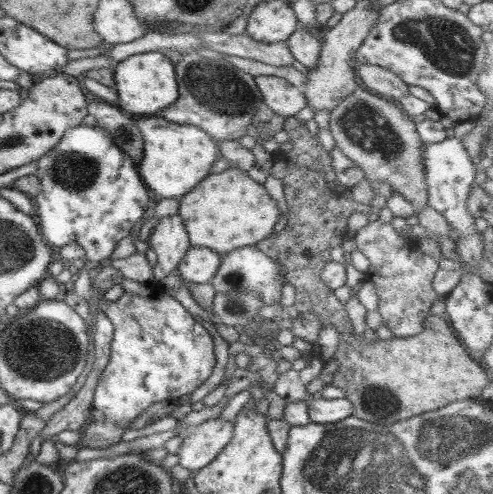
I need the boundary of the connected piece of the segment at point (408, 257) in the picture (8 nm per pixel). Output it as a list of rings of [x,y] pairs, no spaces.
[[[375,218],[353,237],[357,250],[370,261],[364,273],[367,281],[374,284],[379,296],[379,307],[383,323],[394,337],[416,336],[423,331],[430,306],[440,298],[433,289],[432,279],[439,269],[439,264],[431,255],[424,254],[415,242],[400,236],[388,223],[380,223]]]

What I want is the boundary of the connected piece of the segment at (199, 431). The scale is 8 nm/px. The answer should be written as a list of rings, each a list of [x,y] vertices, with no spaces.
[[[219,417],[218,419],[208,419],[199,426],[190,427],[183,430],[182,445],[176,454],[179,458],[179,464],[182,468],[192,470],[193,474],[199,471],[202,467],[210,464],[218,453],[220,453],[232,439],[232,422],[226,422],[226,419]]]

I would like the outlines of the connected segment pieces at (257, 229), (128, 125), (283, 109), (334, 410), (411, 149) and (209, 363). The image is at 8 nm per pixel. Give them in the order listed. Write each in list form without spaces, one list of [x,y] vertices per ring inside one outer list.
[[[235,167],[204,177],[179,200],[178,212],[191,245],[211,248],[221,256],[270,237],[274,225],[281,218],[276,201],[270,197],[264,185]]]
[[[96,99],[88,102],[87,113],[94,116],[98,127],[104,129],[114,144],[131,156],[138,166],[143,155],[143,140],[136,121],[119,107]]]
[[[268,75],[254,77],[262,95],[262,106],[270,108],[280,116],[296,116],[307,105],[307,98],[285,78]]]
[[[308,394],[303,402],[308,406],[308,415],[314,423],[336,423],[350,417],[354,412],[352,404],[346,398],[326,400],[322,397],[316,400]]]
[[[359,85],[330,112],[329,130],[335,140],[335,148],[360,166],[368,181],[377,180],[390,184],[396,193],[413,204],[416,214],[428,205],[422,164],[425,143],[419,137],[412,118],[397,102],[374,95]]]
[[[122,280],[124,292],[116,301],[100,299],[99,310],[113,324],[113,339],[108,365],[98,380],[92,404],[96,414],[95,424],[87,424],[81,430],[80,446],[91,449],[106,449],[122,441],[124,431],[144,410],[158,402],[172,402],[190,395],[211,375],[216,366],[212,337],[204,326],[198,323],[184,306],[156,283],[137,283]]]

